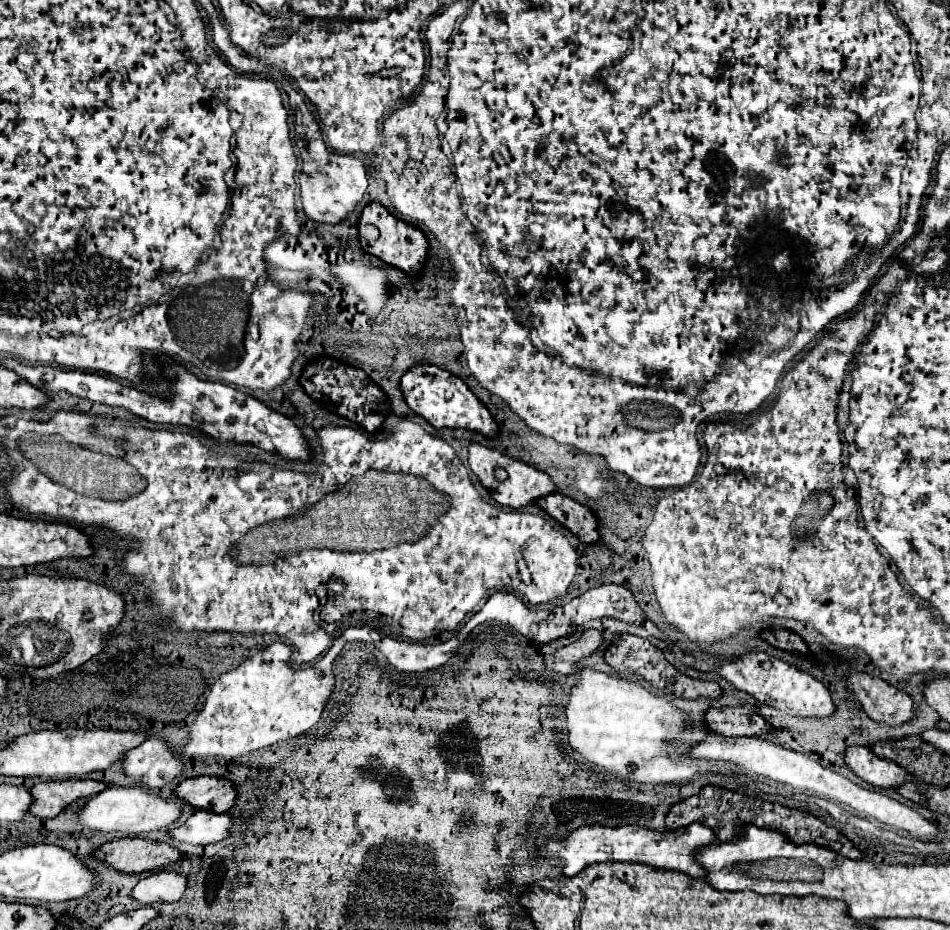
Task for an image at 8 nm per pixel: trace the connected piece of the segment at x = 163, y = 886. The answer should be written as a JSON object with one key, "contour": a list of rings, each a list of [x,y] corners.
{"contour":[[[171,869],[171,871],[159,871],[153,873],[137,883],[133,889],[133,899],[137,899],[143,905],[151,903],[173,903],[183,899],[187,889],[187,879]]]}

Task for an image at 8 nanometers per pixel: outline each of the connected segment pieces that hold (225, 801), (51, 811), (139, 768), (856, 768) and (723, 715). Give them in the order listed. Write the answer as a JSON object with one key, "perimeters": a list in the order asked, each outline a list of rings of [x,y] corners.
{"perimeters":[[[[193,777],[181,781],[175,793],[195,809],[227,813],[235,805],[237,791],[225,777]]],[[[65,779],[65,781],[47,781],[37,783],[33,787],[33,809],[31,813],[37,817],[57,817],[67,805],[81,797],[91,797],[107,789],[107,783],[91,781],[91,779]]],[[[155,737],[131,749],[121,765],[125,775],[151,789],[161,789],[185,771],[183,761],[175,755],[169,741]]],[[[849,747],[849,757],[845,757],[845,763],[857,777],[871,783],[873,787],[897,789],[901,783],[913,781],[913,777],[905,773],[905,769],[891,761],[879,759],[873,751],[865,747]]],[[[725,707],[709,709],[705,713],[711,731],[725,737],[763,737],[771,733],[771,725],[753,713],[749,707]]]]}

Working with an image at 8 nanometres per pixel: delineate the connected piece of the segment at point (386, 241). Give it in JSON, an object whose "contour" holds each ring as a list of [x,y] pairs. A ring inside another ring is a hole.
{"contour":[[[369,203],[363,209],[361,219],[359,219],[359,239],[361,239],[363,251],[379,257],[387,265],[393,265],[393,267],[405,271],[409,277],[419,277],[421,275],[423,265],[427,261],[427,255],[429,255],[429,243],[427,243],[425,235],[417,227],[413,227],[409,223],[403,223],[401,219],[393,217],[379,203]]]}

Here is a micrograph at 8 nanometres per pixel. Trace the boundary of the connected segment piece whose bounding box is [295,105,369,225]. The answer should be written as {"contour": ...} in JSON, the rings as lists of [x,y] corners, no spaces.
{"contour":[[[301,105],[299,111],[295,111],[295,143],[299,147],[301,159],[303,159],[303,173],[309,177],[299,177],[301,183],[301,201],[303,211],[309,219],[319,223],[341,223],[349,217],[349,213],[363,201],[363,195],[367,191],[367,173],[363,167],[363,161],[349,155],[337,155],[327,151],[319,125],[307,105]]]}

